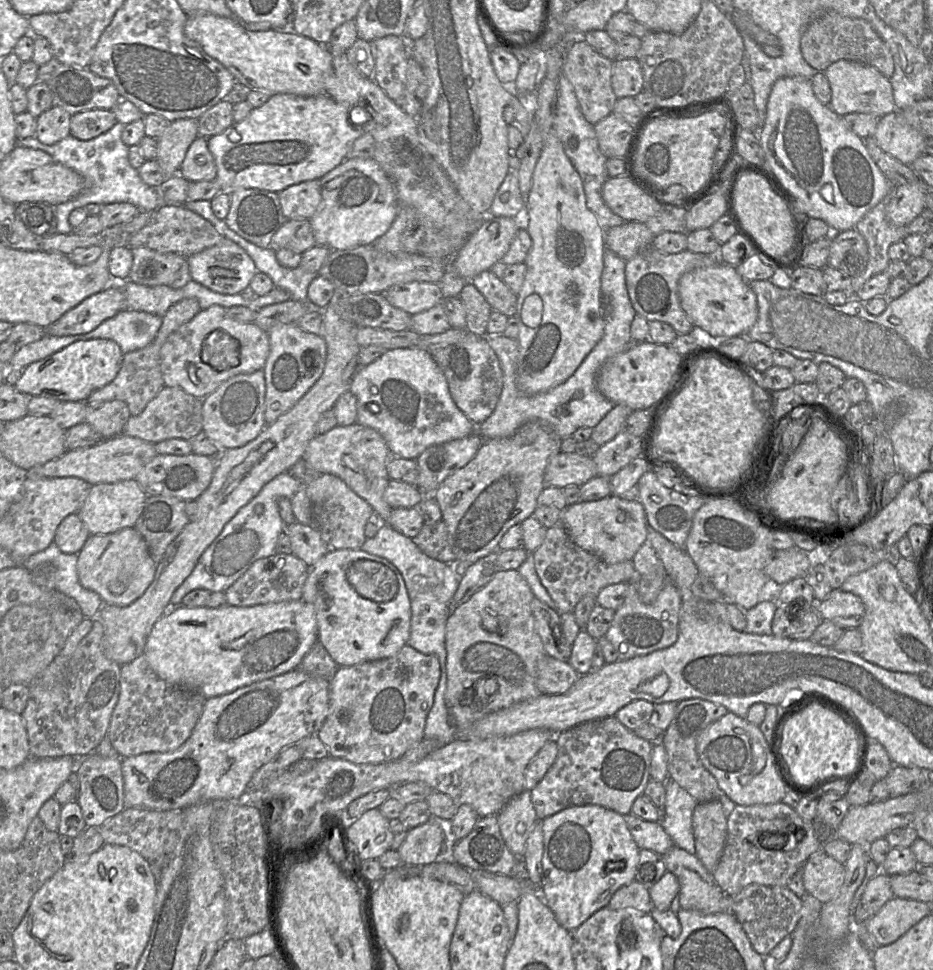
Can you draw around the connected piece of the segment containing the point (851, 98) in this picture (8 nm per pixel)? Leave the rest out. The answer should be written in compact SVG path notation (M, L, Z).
M838 60L824 74L832 90L831 109L839 116L866 113L884 116L896 110L891 82L873 66L849 60Z

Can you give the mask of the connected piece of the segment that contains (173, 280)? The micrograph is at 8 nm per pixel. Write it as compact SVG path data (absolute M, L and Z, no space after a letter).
M146 247L132 248L133 264L128 281L144 286L166 285L173 289L185 286L191 279L187 258L162 253Z

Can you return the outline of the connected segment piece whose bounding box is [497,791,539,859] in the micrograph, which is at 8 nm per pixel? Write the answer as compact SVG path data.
M530 791L513 797L497 814L501 835L509 850L523 859L527 839L539 821Z

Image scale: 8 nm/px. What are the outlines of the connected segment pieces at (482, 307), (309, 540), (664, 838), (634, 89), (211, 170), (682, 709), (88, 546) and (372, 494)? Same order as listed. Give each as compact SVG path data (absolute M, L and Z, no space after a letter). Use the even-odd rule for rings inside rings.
M467 281L460 292L459 298L466 311L465 329L472 334L486 336L489 317L493 309L485 297L471 282Z
M296 521L286 525L284 533L290 539L292 554L309 568L330 550L313 525L303 525Z
M633 814L625 816L627 827L640 849L651 850L660 855L674 846L660 822L650 822Z
M636 58L613 61L611 85L617 98L634 98L643 91L643 82L643 71Z
M197 136L189 146L179 173L190 182L216 179L217 166L208 148L208 139Z
M687 699L676 704L674 717L663 732L660 743L667 753L669 778L685 789L698 803L717 799L721 789L715 777L701 763L697 750L697 739L700 733L712 722L728 712L723 705L703 699Z
M124 528L112 534L90 534L77 556L80 584L96 592L103 603L119 607L128 606L140 598L157 569L143 536L135 528Z
M354 423L348 426L337 425L324 434L317 434L308 443L303 460L312 473L331 474L342 479L373 508L380 522L386 523L393 510L384 500L384 492L390 481L387 463L391 457L386 441L378 431Z

